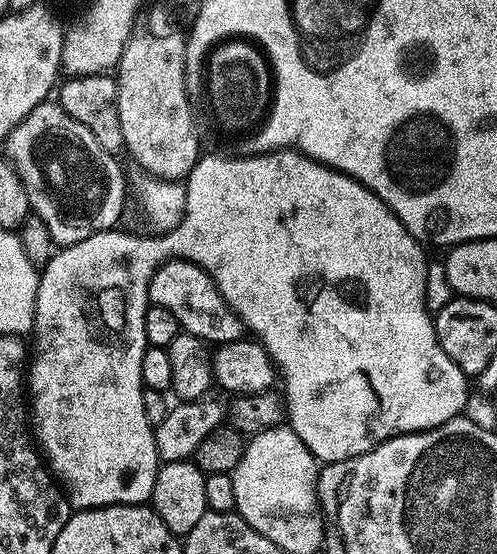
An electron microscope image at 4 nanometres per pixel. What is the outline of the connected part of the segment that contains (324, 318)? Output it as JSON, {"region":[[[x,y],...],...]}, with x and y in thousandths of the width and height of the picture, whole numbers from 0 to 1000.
{"region":[[[602,271],[465,280],[410,278],[394,291],[386,310],[374,321],[370,392],[364,394],[360,408],[344,419],[306,422],[300,433],[272,433],[262,421],[241,419],[243,415],[181,422],[181,430],[165,437],[123,446],[109,458],[109,466],[101,466],[101,473],[87,478],[76,509],[72,565],[60,601],[64,621],[72,626],[72,644],[66,650],[62,644],[60,662],[52,671],[52,708],[60,717],[60,751],[68,760],[70,792],[93,825],[95,843],[125,868],[127,886],[147,919],[211,917],[223,910],[296,912],[306,899],[310,863],[326,832],[314,810],[310,769],[294,755],[294,733],[286,733],[292,704],[286,690],[286,639],[302,623],[286,605],[286,547],[282,549],[280,538],[274,536],[296,536],[302,511],[298,477],[320,480],[336,469],[378,469],[419,489],[421,498],[435,507],[443,529],[451,532],[459,554],[481,567],[483,578],[505,605],[521,614],[543,639],[547,655],[567,677],[567,693],[571,686],[567,708],[575,717],[577,764],[596,778],[600,791],[608,791],[608,798],[638,832],[670,838],[726,823],[797,787],[813,787],[819,780],[855,780],[889,769],[936,742],[934,735],[942,729],[944,681],[909,652],[905,639],[889,632],[877,608],[871,565],[863,563],[853,542],[865,464],[853,457],[859,455],[855,442],[823,422],[817,408],[809,408],[809,401],[777,372],[777,365],[769,365],[769,357],[761,357],[742,339],[728,336],[694,310],[676,309],[668,318],[652,318],[660,301],[626,289]]]}

